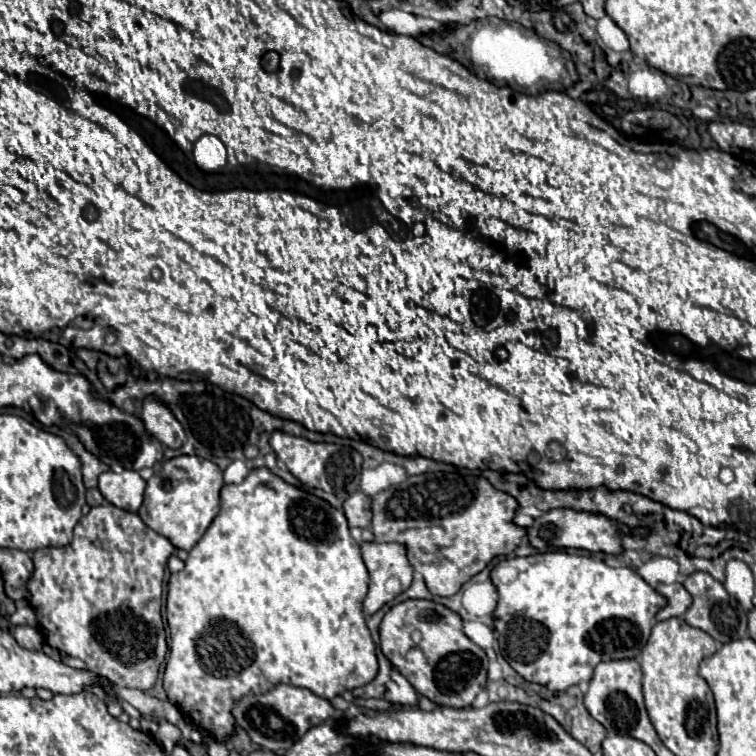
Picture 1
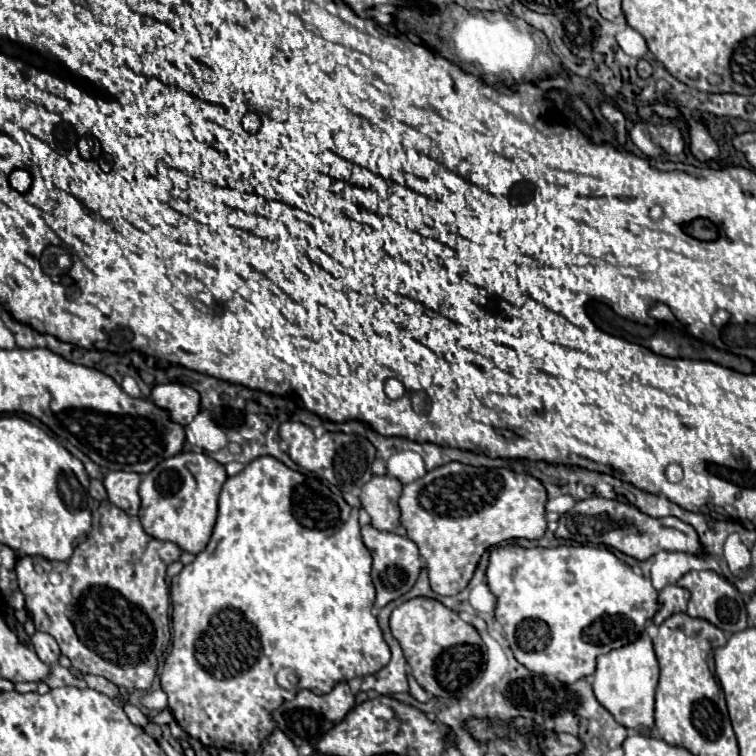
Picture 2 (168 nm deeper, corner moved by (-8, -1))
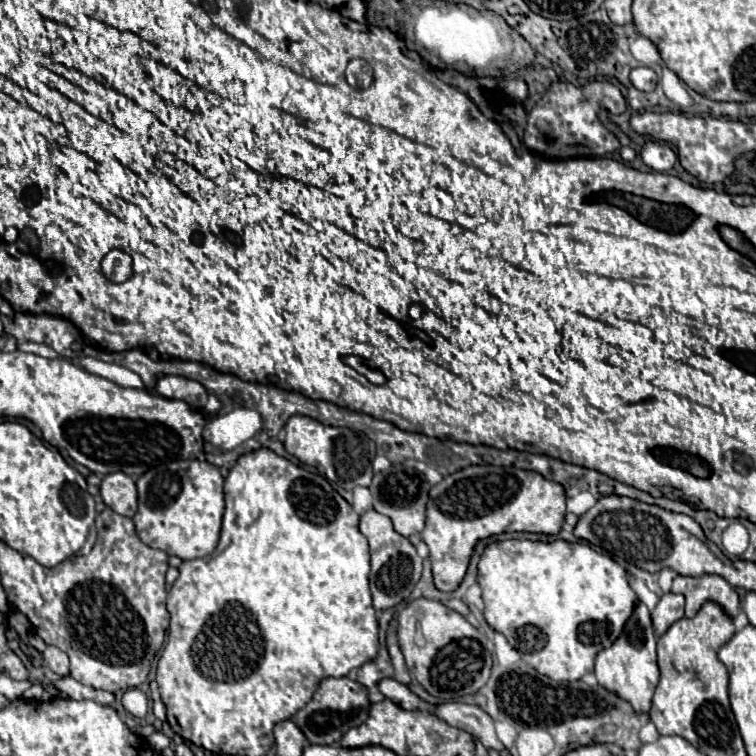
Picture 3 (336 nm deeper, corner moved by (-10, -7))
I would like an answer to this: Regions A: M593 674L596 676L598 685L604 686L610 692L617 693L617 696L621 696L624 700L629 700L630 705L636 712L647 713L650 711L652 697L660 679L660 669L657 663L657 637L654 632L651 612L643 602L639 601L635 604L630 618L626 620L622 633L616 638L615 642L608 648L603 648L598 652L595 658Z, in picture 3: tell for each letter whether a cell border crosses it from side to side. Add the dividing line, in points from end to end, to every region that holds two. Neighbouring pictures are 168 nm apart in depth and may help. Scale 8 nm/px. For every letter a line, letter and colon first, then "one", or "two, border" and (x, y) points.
A: one

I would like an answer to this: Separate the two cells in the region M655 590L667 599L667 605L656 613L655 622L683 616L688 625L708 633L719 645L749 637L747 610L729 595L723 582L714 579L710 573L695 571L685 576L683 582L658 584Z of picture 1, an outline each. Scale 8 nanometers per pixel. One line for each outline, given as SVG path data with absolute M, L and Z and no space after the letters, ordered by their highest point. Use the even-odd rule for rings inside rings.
M695 571L684 577L682 585L692 596L692 605L683 615L688 625L708 633L719 645L749 637L747 610L738 604L737 599L729 595L723 582L714 579L710 573Z
M682 582L658 584L655 590L667 599L667 605L656 613L655 622L665 621L670 617L681 617L692 605L692 596L686 591Z

